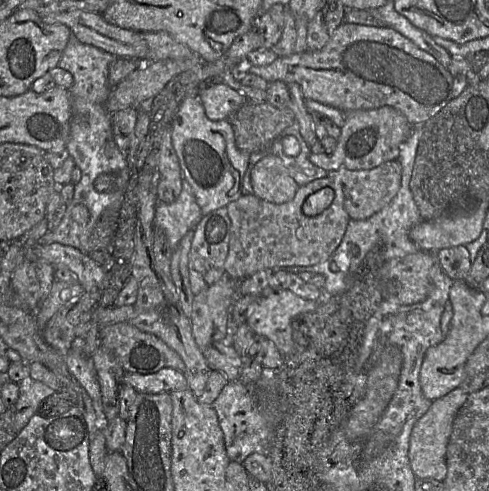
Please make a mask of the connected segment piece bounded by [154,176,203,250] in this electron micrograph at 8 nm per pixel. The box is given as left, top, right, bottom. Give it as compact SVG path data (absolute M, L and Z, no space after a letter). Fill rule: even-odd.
M183 176L181 183L181 193L173 203L158 201L155 207L154 228L165 234L171 250L189 230L196 228L203 217L193 190Z

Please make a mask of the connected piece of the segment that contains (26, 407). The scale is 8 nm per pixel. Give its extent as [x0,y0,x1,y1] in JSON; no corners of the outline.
[14,380,55,431]

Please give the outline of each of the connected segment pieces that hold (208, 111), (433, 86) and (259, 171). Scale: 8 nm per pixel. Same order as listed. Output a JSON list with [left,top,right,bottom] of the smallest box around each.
[[200,82,248,121],[244,23,453,125],[251,155,299,204]]

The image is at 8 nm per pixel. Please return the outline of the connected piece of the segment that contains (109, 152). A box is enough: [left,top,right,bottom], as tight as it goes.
[36,35,130,254]

